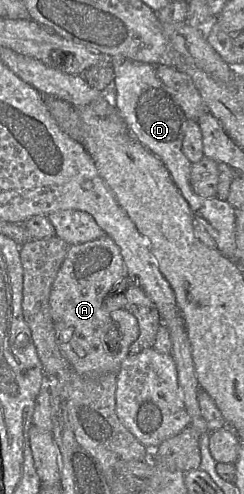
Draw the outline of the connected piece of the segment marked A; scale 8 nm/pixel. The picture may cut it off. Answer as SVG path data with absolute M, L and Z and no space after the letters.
M107 235L78 245L71 245L67 256L52 284L50 293L50 313L54 325L56 341L61 353L74 370L86 376L100 376L118 373L121 363L129 355L130 345L139 336L137 319L125 309L108 312L111 289L126 276L126 269L115 242Z

